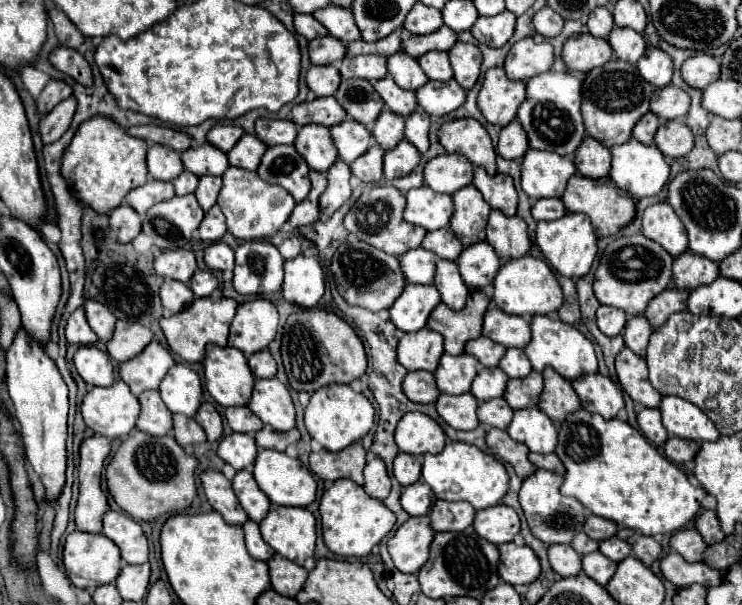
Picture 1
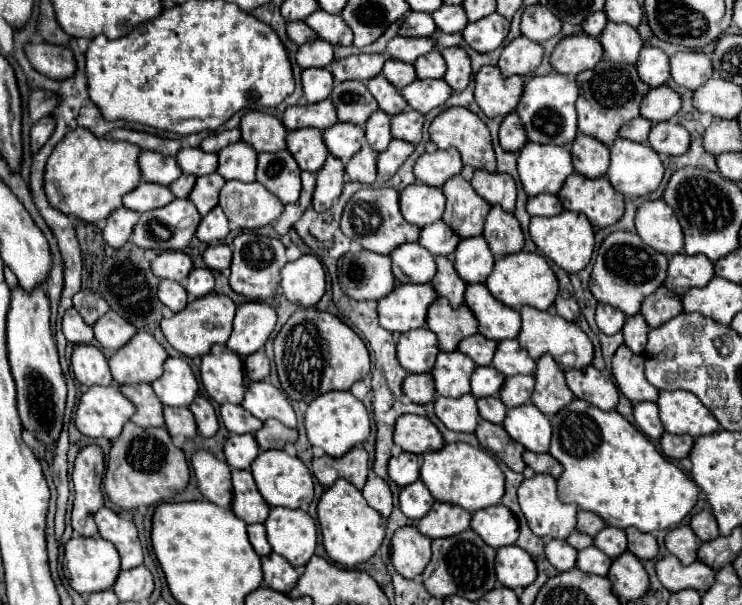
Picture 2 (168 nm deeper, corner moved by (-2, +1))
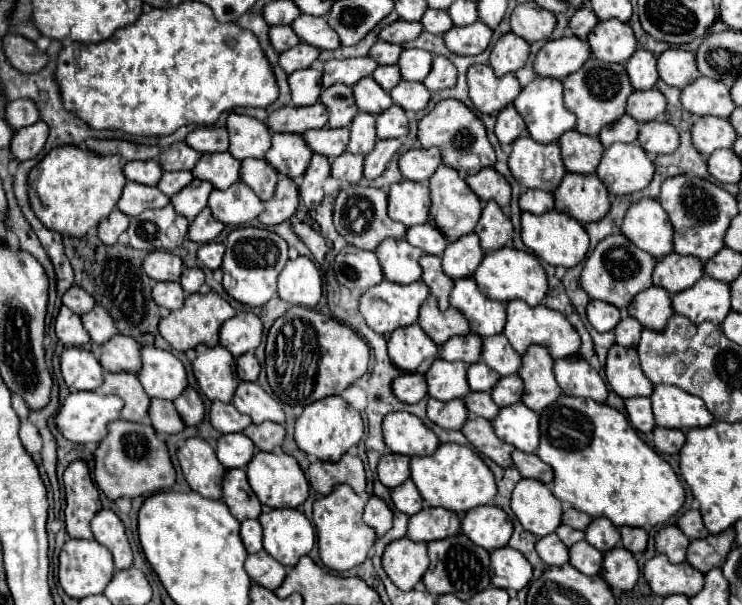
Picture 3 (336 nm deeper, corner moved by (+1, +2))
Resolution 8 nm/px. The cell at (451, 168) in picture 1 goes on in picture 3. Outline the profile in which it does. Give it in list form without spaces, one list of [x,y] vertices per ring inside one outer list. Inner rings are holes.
[[[411,149],[399,157],[399,169],[405,179],[409,181],[429,181],[431,175],[441,165],[441,151],[433,149]]]

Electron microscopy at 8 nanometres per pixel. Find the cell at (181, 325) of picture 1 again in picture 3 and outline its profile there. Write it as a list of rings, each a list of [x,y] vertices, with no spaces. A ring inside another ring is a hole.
[[[209,291],[209,293],[193,293],[185,299],[185,305],[179,311],[169,313],[159,321],[159,333],[161,337],[175,349],[175,351],[187,351],[195,349],[199,343],[205,343],[209,347],[219,343],[219,329],[221,325],[235,315],[235,309],[229,305],[227,299],[221,295]]]

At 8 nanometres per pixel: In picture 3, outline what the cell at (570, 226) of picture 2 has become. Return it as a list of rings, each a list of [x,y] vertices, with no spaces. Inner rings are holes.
[[[553,209],[549,213],[543,215],[533,215],[533,213],[523,213],[521,215],[521,237],[525,247],[535,253],[539,259],[547,261],[549,265],[561,265],[561,267],[575,267],[577,263],[581,263],[587,255],[589,249],[589,235],[585,231],[585,227],[577,221],[571,219],[569,215]]]

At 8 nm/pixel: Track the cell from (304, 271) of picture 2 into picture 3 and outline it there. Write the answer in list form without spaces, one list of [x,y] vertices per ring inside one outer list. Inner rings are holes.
[[[297,257],[287,261],[279,275],[279,297],[291,305],[315,307],[321,299],[321,273],[309,257]]]

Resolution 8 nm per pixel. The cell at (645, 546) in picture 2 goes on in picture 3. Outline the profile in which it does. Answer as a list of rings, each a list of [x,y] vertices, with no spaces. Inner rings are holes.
[[[621,527],[621,541],[623,547],[629,549],[631,553],[643,553],[647,549],[647,533],[645,529],[637,527]]]

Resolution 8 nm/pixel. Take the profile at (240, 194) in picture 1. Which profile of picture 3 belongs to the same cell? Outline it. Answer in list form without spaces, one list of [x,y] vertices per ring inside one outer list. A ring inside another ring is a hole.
[[[237,181],[223,191],[215,189],[209,195],[209,207],[213,217],[235,227],[257,219],[265,211],[263,201],[243,181]]]

